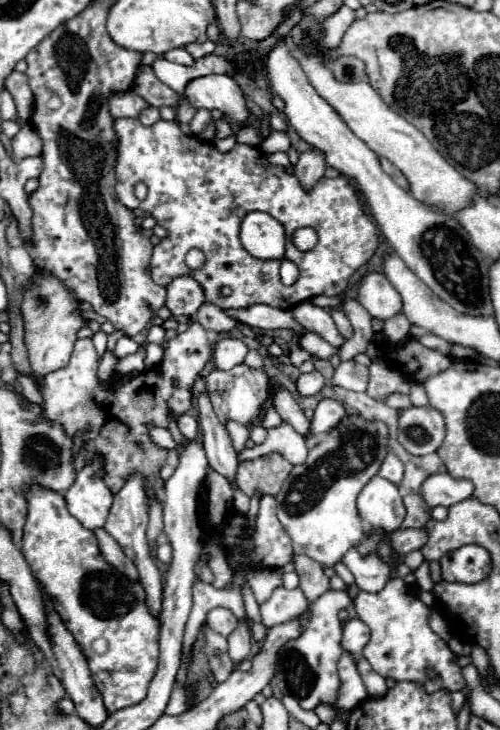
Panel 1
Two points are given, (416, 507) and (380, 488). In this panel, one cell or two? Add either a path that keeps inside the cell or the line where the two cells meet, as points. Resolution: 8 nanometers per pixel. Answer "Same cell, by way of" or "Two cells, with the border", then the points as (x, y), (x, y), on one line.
Two cells, with the border (401, 528), (401, 525), (403, 524), (403, 521), (406, 517), (406, 507), (403, 501), (403, 497)

